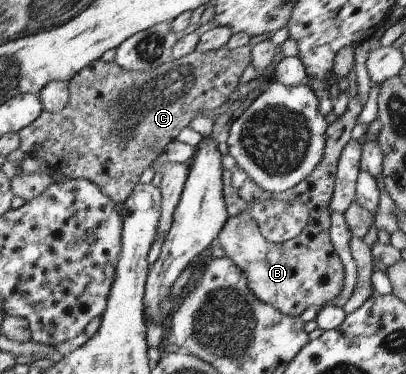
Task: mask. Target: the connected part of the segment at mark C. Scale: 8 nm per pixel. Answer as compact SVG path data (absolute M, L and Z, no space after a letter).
M246 33L232 34L222 49L206 53L194 50L164 65L164 75L158 76L152 70L133 72L124 69L117 61L98 60L69 82L71 101L64 111L57 114L45 110L38 120L23 129L20 149L36 161L48 162L56 172L66 173L69 178L86 178L98 183L104 193L123 206L139 187L140 178L152 161L164 153L164 147L176 140L192 119L204 116L205 111L219 108L228 101L251 64L251 50L247 45L250 38Z

